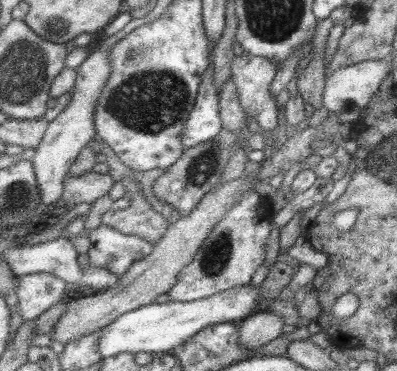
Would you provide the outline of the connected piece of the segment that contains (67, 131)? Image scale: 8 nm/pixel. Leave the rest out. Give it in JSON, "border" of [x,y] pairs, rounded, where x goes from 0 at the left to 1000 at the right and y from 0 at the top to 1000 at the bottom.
{"border":[[[249,127],[244,135],[234,135],[229,148],[219,151],[199,178],[191,178],[189,221],[166,288],[159,288],[134,323],[121,326],[106,375],[86,399],[88,415],[76,434],[86,453],[98,534],[111,550],[111,561],[121,550],[154,539],[159,477],[174,464],[176,442],[184,442],[199,407],[229,375],[242,372],[234,310],[249,256],[280,199],[275,135],[277,129]]]}

